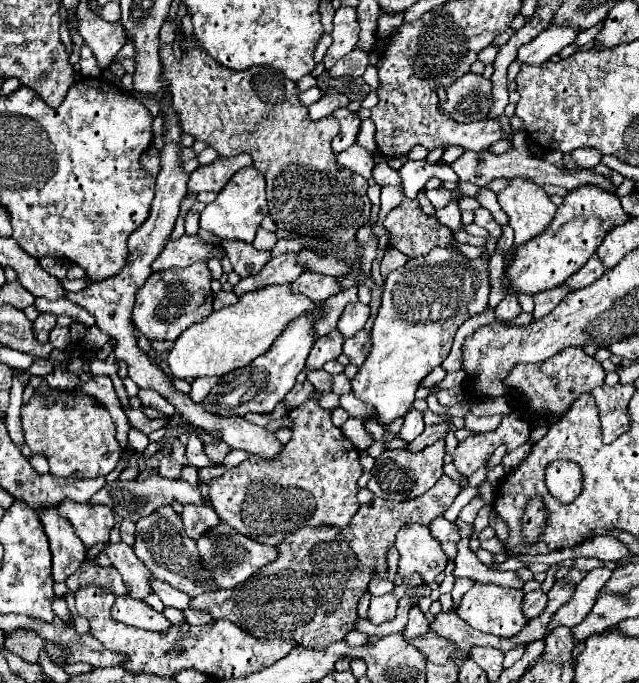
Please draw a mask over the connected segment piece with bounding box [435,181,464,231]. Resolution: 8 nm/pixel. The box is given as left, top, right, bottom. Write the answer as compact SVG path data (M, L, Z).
M444 181L442 187L453 192L454 196L452 201L443 209L436 210L435 216L442 223L446 225L453 231L463 230L464 227L461 222L461 212L458 208L458 201L461 197L461 194L458 191L457 183L448 183Z

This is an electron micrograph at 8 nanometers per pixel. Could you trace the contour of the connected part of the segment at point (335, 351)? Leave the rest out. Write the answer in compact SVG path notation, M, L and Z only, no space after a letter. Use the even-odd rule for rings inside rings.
M332 331L332 333L320 337L320 339L314 343L314 347L312 347L310 355L308 355L306 369L320 369L326 361L336 359L336 357L342 353L342 341L344 341L344 339L340 337L338 331Z

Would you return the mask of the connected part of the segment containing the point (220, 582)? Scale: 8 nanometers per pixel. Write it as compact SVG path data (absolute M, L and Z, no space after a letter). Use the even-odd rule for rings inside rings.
M218 523L216 527L208 529L200 539L196 539L196 547L200 551L204 569L210 573L210 577L214 579L214 585L218 589L228 589L228 587L240 585L252 573L256 573L260 567L264 567L266 563L276 559L274 547L260 545L260 543L236 533L236 529L232 529L228 523Z

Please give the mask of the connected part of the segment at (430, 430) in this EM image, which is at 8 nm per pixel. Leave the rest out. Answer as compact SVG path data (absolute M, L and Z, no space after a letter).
M438 423L438 425L426 425L426 429L412 441L412 443L408 443L406 445L406 449L410 449L410 451L420 451L420 449L424 449L424 447L428 447L428 445L432 445L434 441L438 441L438 439L444 439L446 435L448 435L448 429L450 429L450 425L448 423Z

